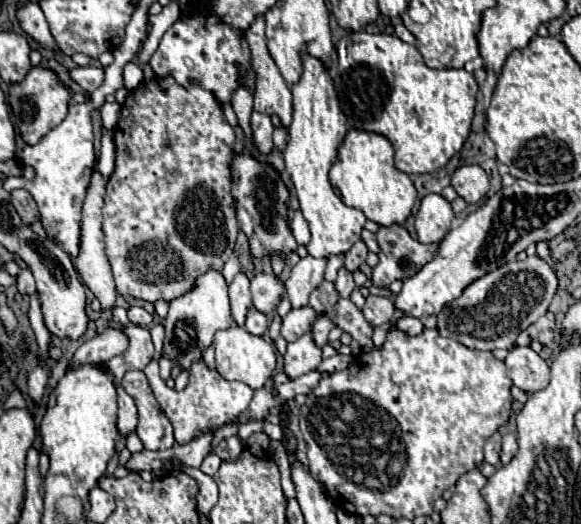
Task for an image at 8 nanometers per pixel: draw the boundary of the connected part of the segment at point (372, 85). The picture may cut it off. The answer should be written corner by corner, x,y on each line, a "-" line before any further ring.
360,31
360,33
346,33
340,43
336,45
336,51
338,51
338,67
336,67
336,91
338,91
338,97
340,97
340,105
342,105
342,111
344,115
348,117
348,125
350,127
356,127
356,129
364,129
364,131
374,131
374,133
380,133
384,137
390,139
394,151
396,151
396,167
404,173
432,173
432,171
438,171
442,169
452,155
456,155
460,151
460,147
464,145
468,133
470,133
470,123
472,123
472,117
474,117
474,105
476,105
476,91
478,91
478,83
474,79
472,73
468,73
466,69
430,69
420,51
414,47
414,45
408,45
404,43
402,39
398,39
396,35
370,35
366,31

